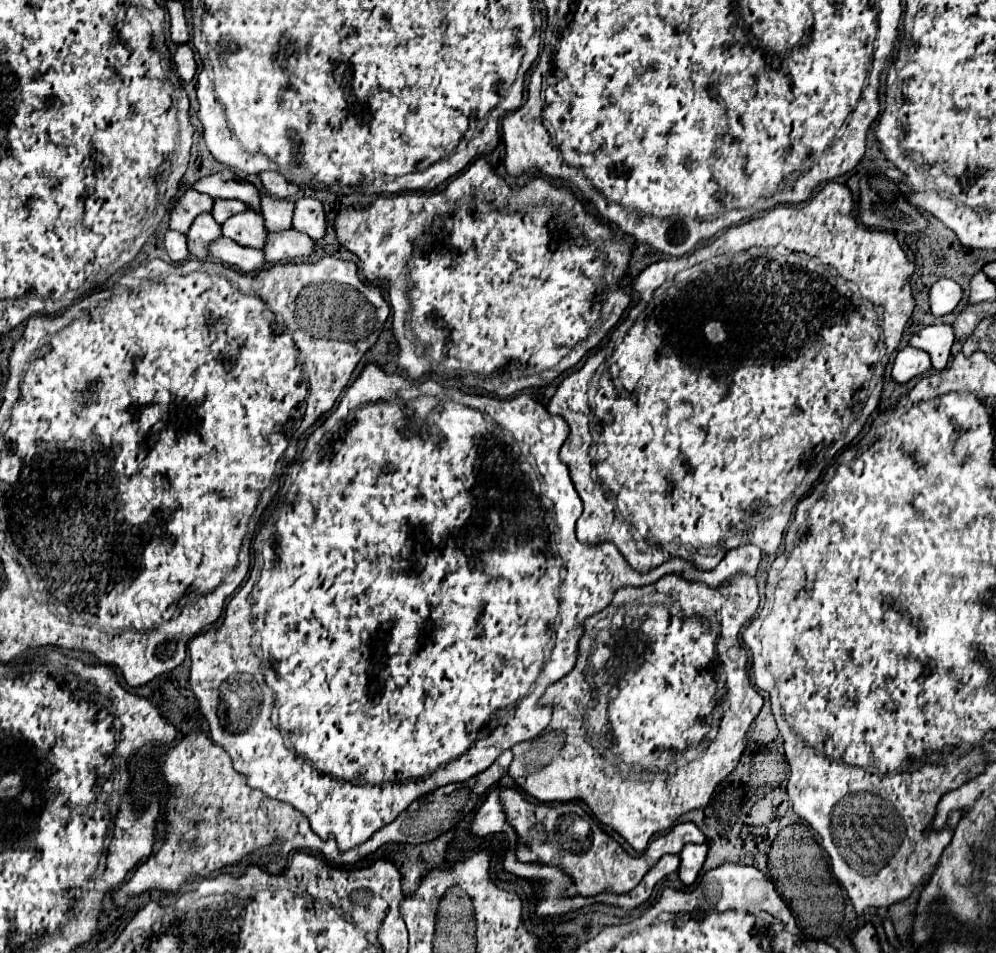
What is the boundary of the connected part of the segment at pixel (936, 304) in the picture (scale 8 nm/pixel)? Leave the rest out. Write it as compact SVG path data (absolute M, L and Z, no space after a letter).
M940 279L930 289L930 311L940 317L948 315L956 309L956 305L962 301L962 287L952 279Z

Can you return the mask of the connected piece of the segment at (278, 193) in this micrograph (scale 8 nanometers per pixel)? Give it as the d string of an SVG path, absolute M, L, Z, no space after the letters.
M264 171L264 173L260 173L260 179L262 179L262 185L264 185L266 193L272 195L272 197L282 199L282 197L290 197L290 193L298 193L298 185L288 183L276 171Z

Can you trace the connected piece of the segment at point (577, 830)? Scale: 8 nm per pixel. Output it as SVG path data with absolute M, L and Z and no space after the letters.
M508 787L500 791L500 799L504 803L504 811L508 811L508 821L516 827L522 847L518 859L520 861L542 861L548 865L562 867L574 881L568 889L568 895L596 895L600 891L616 891L626 893L640 883L640 879L650 871L652 865L664 853L680 853L686 843L704 843L704 833L692 823L678 823L668 833L656 837L650 843L650 849L640 853L638 857L630 857L620 843L610 837L592 815L588 815L578 803L532 803L524 797L518 787Z

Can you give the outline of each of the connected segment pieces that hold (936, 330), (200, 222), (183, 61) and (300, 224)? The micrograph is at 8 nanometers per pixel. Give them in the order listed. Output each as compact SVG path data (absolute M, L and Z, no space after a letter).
M930 325L924 327L910 339L912 347L924 349L932 357L932 367L942 371L950 357L950 347L954 343L954 329L950 325Z
M198 215L196 223L192 223L188 235L188 249L194 257L206 259L208 247L222 237L222 225L214 221L212 215Z
M188 43L178 45L178 51L176 51L176 55L174 55L174 65L176 65L176 69L178 69L180 79L184 79L186 83L192 81L198 65L196 65L196 59L194 59L194 51L192 51L192 47L190 47Z
M312 197L298 199L292 227L300 233L310 235L312 239L322 239L326 235L324 205L318 199L312 199Z

